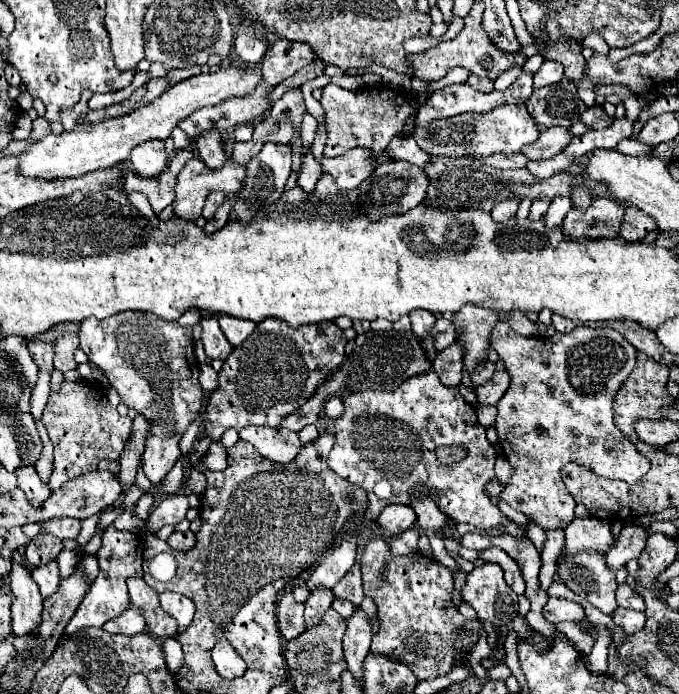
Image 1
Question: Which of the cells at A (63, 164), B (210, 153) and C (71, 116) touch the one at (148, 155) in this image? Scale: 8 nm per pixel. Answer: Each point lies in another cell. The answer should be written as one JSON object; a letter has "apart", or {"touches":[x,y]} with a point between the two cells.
{"A":{"touches":[144,141]},"B":"apart","C":"apart"}

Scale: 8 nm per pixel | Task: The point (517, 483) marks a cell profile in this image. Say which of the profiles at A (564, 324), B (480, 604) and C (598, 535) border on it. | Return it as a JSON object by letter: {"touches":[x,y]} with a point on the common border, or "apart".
{"A":{"touches":[570,331]},"B":"apart","C":{"touches":[569,522]}}

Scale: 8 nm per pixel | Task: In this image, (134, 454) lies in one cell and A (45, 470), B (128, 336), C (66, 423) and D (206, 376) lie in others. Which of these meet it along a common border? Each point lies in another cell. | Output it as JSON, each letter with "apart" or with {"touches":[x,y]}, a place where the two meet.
{"A":"apart","B":{"touches":[144,435]},"C":{"touches":[127,439]},"D":"apart"}

